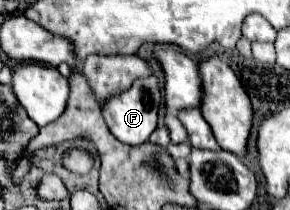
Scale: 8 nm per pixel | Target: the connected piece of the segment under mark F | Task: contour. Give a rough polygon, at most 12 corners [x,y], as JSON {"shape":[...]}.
{"shape":[[155,76],[111,98],[103,118],[111,134],[139,146],[157,126]]}

